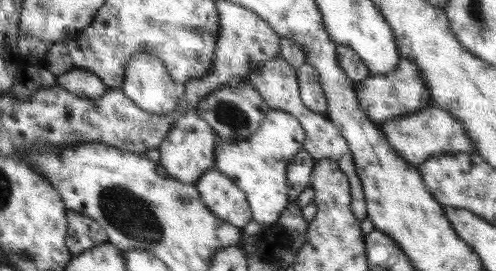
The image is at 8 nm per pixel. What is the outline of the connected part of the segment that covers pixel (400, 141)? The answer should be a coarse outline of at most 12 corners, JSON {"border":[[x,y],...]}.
{"border":[[428,106],[379,124],[414,167],[478,155],[454,114]]}

